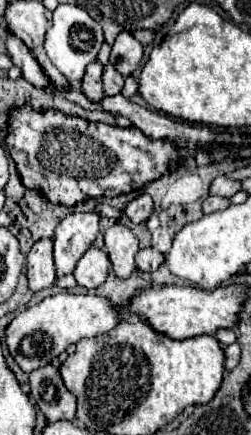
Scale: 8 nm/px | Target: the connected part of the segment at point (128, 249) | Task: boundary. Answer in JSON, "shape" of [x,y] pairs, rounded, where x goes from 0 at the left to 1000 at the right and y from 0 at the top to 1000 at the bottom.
{"shape":[[[454,513],[438,526],[422,526],[414,559],[446,605],[446,623],[486,641],[518,637],[518,628],[542,618],[534,586],[550,577],[550,549],[534,545],[534,536],[502,517]]]}

